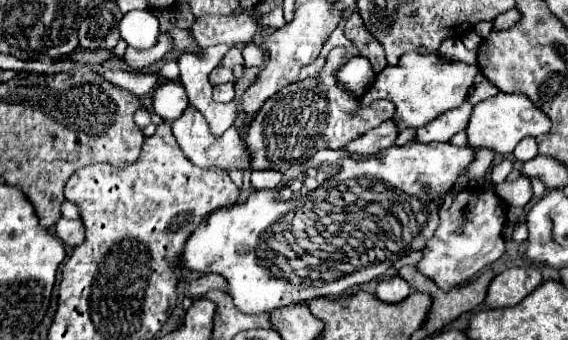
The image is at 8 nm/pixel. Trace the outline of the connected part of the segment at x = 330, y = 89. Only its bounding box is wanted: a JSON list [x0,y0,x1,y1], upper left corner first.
[244,48,394,172]

